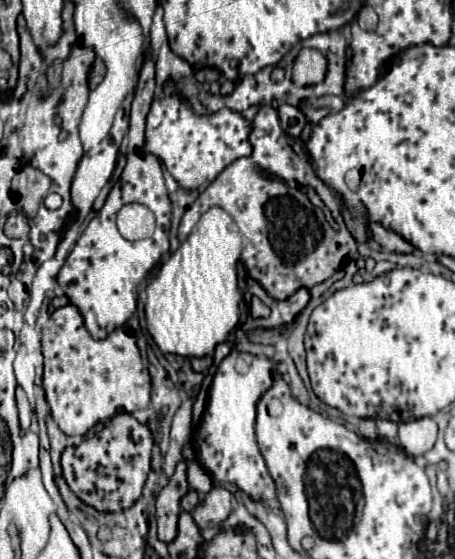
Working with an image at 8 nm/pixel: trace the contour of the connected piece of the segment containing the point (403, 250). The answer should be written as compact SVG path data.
M369 222L369 230L371 230L371 236L375 242L379 242L385 250L391 250L391 252L399 252L399 254L407 254L407 252L413 252L413 246L407 244L399 234L383 228L381 224L377 222Z

